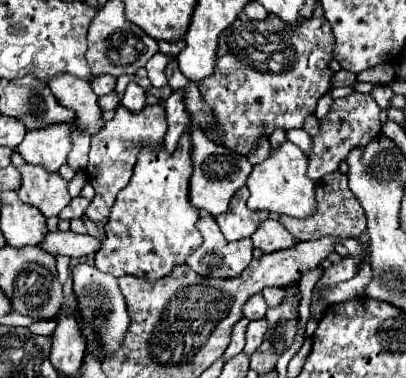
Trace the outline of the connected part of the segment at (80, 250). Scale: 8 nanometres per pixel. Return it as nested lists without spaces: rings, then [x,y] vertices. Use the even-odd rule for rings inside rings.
[[[48,232],[44,242],[40,244],[40,248],[44,248],[50,254],[64,254],[70,258],[78,258],[78,260],[86,260],[90,254],[96,254],[102,248],[102,240],[98,240],[96,236],[82,236],[76,232]]]

